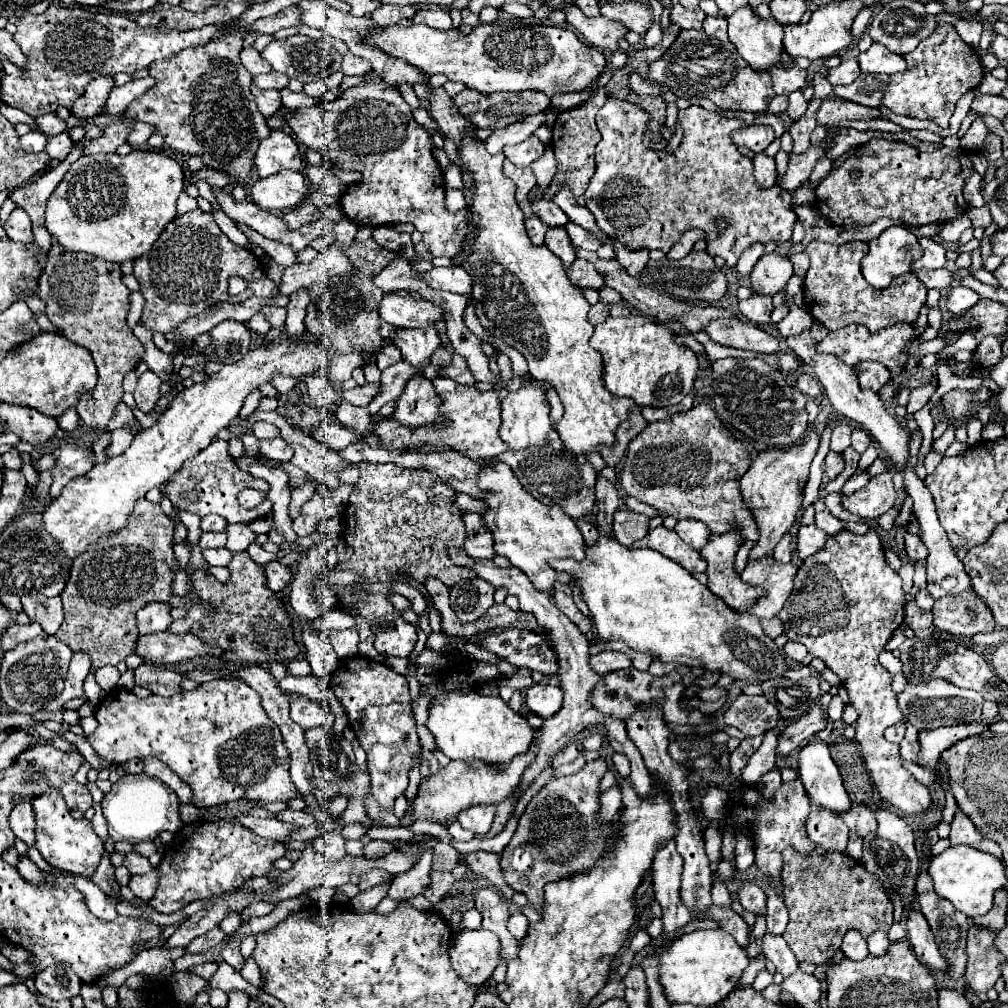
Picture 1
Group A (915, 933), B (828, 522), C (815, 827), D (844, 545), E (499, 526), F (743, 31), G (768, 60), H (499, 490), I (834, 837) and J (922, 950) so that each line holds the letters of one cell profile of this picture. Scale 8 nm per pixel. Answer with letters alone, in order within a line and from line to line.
A J
B
C I
D
E H
F G

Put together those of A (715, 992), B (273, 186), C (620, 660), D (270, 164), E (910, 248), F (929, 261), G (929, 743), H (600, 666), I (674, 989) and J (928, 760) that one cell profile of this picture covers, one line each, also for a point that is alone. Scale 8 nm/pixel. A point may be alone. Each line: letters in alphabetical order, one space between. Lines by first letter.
A I
B
C H
D
E
F
G J

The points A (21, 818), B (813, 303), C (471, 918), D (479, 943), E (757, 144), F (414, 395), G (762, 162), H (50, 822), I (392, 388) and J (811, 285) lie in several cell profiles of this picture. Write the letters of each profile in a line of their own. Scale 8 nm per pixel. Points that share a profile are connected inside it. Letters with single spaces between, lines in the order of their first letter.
A
B J
C
D
E
F
G
H
I

